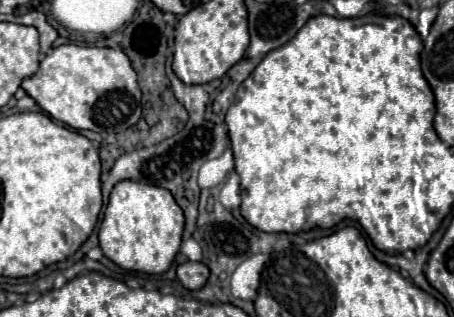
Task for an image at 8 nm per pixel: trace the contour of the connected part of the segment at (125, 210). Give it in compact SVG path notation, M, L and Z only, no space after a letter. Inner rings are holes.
M126 179L116 183L110 193L98 239L102 253L122 269L164 273L180 251L182 231L184 213L168 189Z

